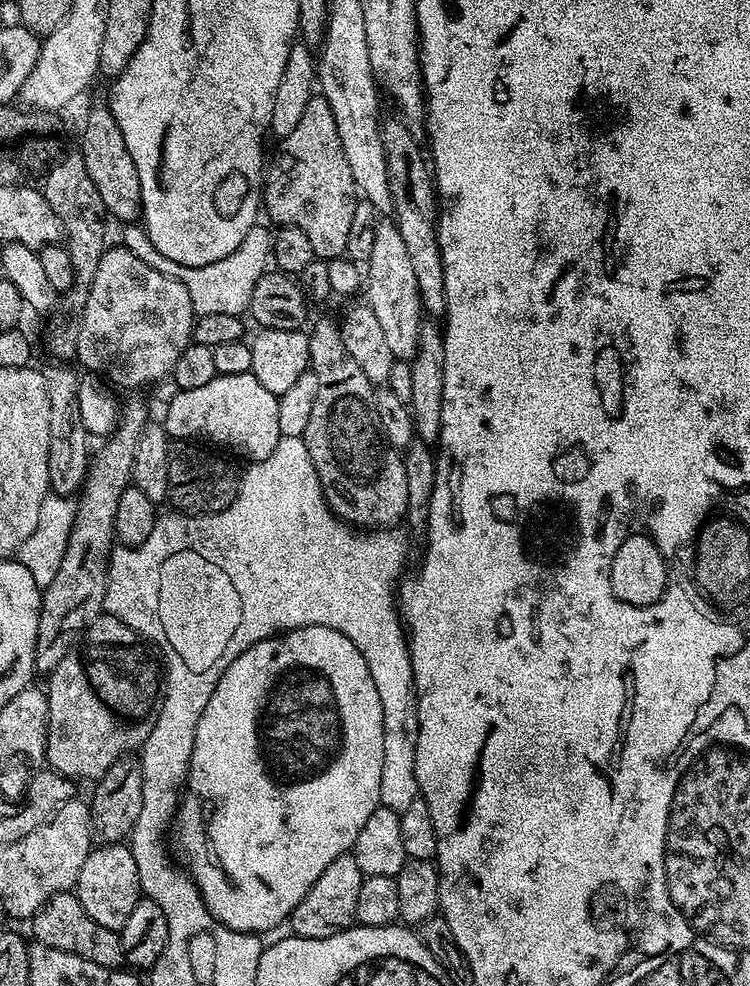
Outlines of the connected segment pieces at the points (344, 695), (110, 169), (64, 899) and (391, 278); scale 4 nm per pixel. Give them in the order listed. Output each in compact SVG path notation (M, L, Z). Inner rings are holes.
M302 626L301 628L295 628L292 632L285 632L279 636L272 636L268 640L258 642L247 648L242 654L238 654L238 658L234 658L234 662L230 662L230 666L226 666L222 678L218 678L218 686L214 686L214 694L210 694L210 702L206 702L206 710L202 710L202 718L198 718L198 730L194 730L194 750L190 754L188 779L182 789L182 795L178 801L174 817L176 840L180 843L181 854L188 859L186 871L198 886L198 890L202 894L206 906L212 912L212 916L218 918L218 922L230 926L230 930L253 934L265 934L264 932L270 931L271 928L278 927L283 920L285 923L291 917L292 911L298 906L298 902L302 902L302 898L306 898L310 886L314 886L314 882L318 882L318 878L322 878L322 870L326 870L326 866L330 866L330 862L334 862L334 858L351 853L352 847L356 845L358 833L362 831L362 826L366 826L370 814L374 814L374 810L381 807L380 783L382 782L383 753L382 701L378 699L378 689L374 686L374 678L370 678L370 669L366 666L366 658L362 658L362 654L358 654L358 646L354 646L354 642L350 642L350 638L346 638L346 634L342 634L338 630L330 630L330 626Z
M107 106L89 110L88 117L84 120L84 129L80 132L78 151L82 154L82 162L86 162L86 174L90 174L94 187L102 197L105 213L113 221L114 219L120 220L119 222L139 221L144 203L138 182L138 170L134 166L134 158L130 158L130 150L126 150L122 130L118 130L114 114Z
M75 891L60 892L52 896L48 903L31 917L32 932L39 943L50 946L54 950L66 950L66 954L78 954L78 958L86 958L86 962L98 962L98 966L123 969L126 961L119 932L106 930L106 926L98 926L94 918L82 910L80 899Z
M380 218L376 222L374 250L366 263L366 292L367 288L367 307L374 310L374 318L378 318L378 323L382 325L390 350L397 360L411 361L420 341L422 305L406 242L402 242L402 234L398 234L395 223L388 218Z

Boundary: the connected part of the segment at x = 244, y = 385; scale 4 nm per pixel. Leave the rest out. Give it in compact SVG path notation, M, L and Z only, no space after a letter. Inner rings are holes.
M251 371L240 374L216 375L213 380L206 382L206 386L198 386L195 390L179 390L176 397L168 404L164 412L162 423L172 440L187 440L189 442L205 442L209 440L217 449L229 448L240 456L245 456L245 461L255 462L264 460L270 454L274 454L274 446L282 439L278 430L278 397Z

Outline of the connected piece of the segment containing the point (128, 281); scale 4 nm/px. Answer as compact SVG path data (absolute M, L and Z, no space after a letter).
M123 246L109 247L102 254L96 273L92 275L92 284L78 323L80 333L76 339L76 360L92 371L89 373L99 374L117 389L138 388L142 384L152 384L163 376L165 379L171 373L174 362L182 358L182 350L193 343L194 313L189 290L178 278L154 270Z

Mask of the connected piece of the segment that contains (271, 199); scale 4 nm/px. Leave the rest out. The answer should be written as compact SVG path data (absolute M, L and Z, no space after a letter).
M314 94L310 102L306 102L306 110L302 114L298 126L290 130L279 141L280 149L276 157L271 157L262 180L262 208L273 220L273 225L285 228L297 228L310 238L310 246L314 246L314 254L318 260L333 260L345 255L347 239L350 236L351 223L358 201L356 179L350 174L350 162L346 162L346 154L342 150L342 138L338 138L338 126L334 122L334 114L326 102L326 98Z

